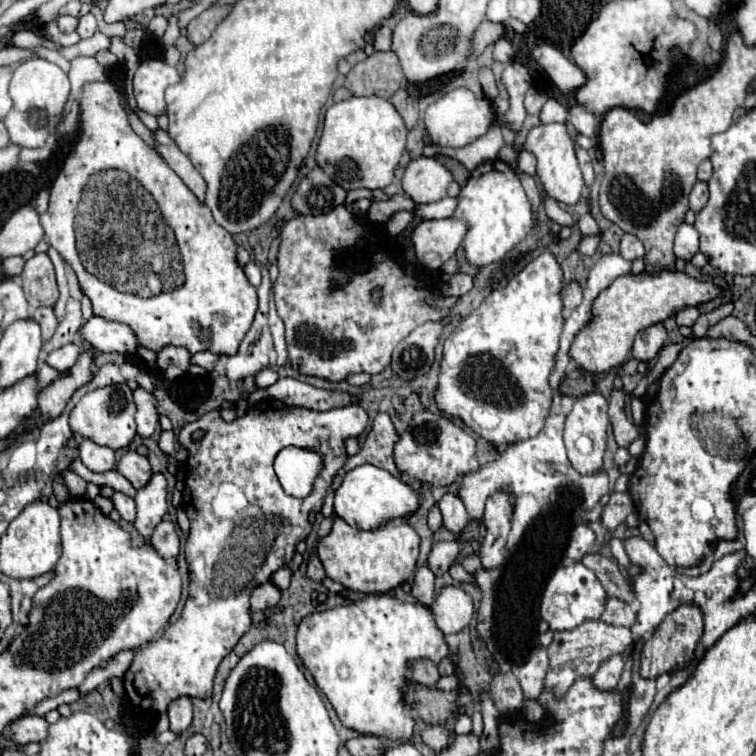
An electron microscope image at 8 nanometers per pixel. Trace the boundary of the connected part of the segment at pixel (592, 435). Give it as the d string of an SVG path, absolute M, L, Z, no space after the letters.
M594 391L578 397L564 425L564 445L568 449L568 459L578 473L590 475L602 471L602 457L606 451L606 429L608 429L608 401L604 399L604 395Z

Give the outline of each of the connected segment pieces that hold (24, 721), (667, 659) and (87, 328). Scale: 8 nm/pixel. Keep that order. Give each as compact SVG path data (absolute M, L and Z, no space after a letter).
M24 715L16 721L10 723L10 739L16 745L26 745L26 743L40 743L46 737L48 723L44 717L38 715Z
M686 603L686 605L680 605L678 609L674 609L672 613L668 613L666 619L652 633L652 639L644 641L642 665L640 665L642 677L658 677L666 671L674 671L674 669L682 667L692 657L692 653L702 637L702 631L704 631L702 611L698 609L698 605Z
M92 315L80 327L80 337L88 341L98 351L118 351L118 353L136 353L138 339L134 331L122 323L106 321L98 315Z

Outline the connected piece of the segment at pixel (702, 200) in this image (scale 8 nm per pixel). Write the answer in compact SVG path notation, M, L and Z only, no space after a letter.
M696 181L696 185L692 187L692 193L690 193L690 209L694 213L698 213L708 201L708 183L704 181Z

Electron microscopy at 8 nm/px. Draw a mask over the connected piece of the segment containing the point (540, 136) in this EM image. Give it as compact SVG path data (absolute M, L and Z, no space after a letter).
M540 123L536 127L530 129L522 149L530 151L536 157L536 175L540 177L546 193L564 203L564 205L574 205L580 201L582 191L584 191L584 179L582 179L582 171L578 167L576 161L576 153L574 153L574 141L568 133L568 127L564 123Z

